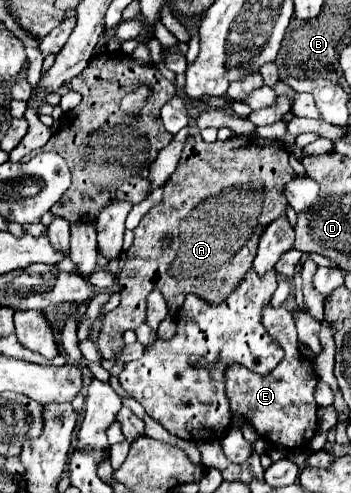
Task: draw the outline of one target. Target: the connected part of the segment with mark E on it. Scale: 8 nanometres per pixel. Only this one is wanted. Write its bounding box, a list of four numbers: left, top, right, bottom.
[224,304,318,450]

